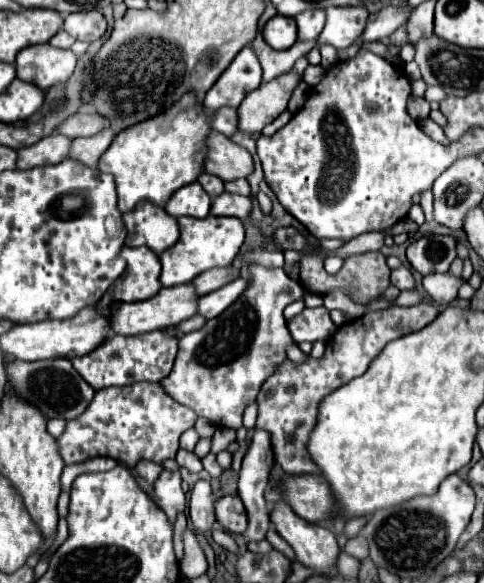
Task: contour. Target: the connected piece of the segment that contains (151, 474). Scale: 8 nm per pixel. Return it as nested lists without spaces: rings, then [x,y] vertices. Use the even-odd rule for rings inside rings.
[[[141,460],[141,462],[137,462],[135,470],[137,470],[137,474],[139,474],[145,482],[153,484],[153,482],[157,480],[159,472],[163,472],[163,466],[161,466],[161,464],[155,464],[155,462],[149,462],[149,460]]]

